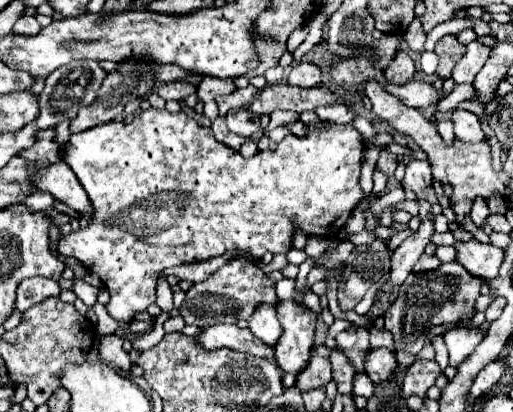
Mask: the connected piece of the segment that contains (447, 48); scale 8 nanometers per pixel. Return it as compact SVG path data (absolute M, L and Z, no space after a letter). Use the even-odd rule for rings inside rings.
M446 34L444 38L438 40L434 52L438 54L438 60L440 60L436 74L438 74L440 78L450 78L450 76L452 76L452 68L454 68L456 62L464 56L466 46L458 42L458 36L456 36L456 34Z

